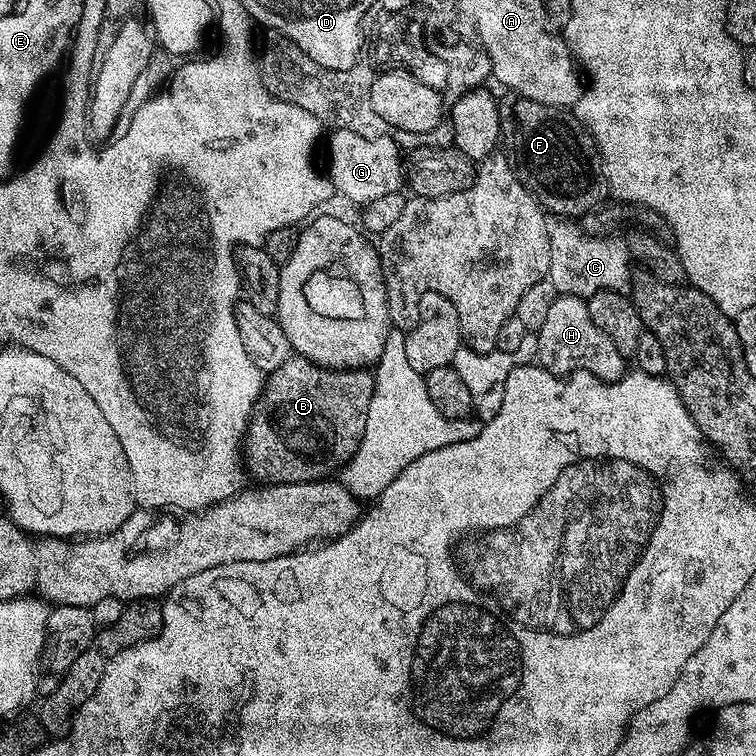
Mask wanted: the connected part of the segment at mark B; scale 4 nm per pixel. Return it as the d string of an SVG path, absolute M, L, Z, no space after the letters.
M291 355L278 370L267 373L264 386L261 388L256 404L251 409L251 415L246 421L246 431L242 437L242 456L246 461L246 468L257 476L257 481L264 484L308 484L311 480L322 480L331 477L332 472L343 469L352 460L352 456L358 450L358 446L364 437L366 430L366 418L370 410L370 402L376 395L376 377L368 370L337 370L335 368L323 368L314 362L310 362L305 356Z

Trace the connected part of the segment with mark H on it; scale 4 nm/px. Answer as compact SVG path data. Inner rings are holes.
M557 295L554 306L550 306L550 311L546 313L546 322L542 322L535 338L540 367L555 376L567 378L579 370L611 382L621 380L626 375L626 358L618 350L618 346L614 346L614 342L610 342L610 338L606 338L606 334L602 334L598 326L594 326L594 318L590 318L585 297Z

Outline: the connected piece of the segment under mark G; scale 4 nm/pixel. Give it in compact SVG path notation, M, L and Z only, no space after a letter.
M341 128L335 129L331 133L332 137L328 140L328 168L326 167L327 175L330 177L332 181L332 187L335 189L337 193L340 192L345 196L348 200L353 200L357 206L363 206L369 204L370 202L374 202L374 198L382 198L382 194L390 194L391 192L399 192L401 191L402 185L406 180L406 168L402 163L402 156L400 160L400 148L395 144L394 141L391 140L388 136L376 136L377 134L369 134L367 136L363 136L362 134L358 134L354 130L342 130Z

